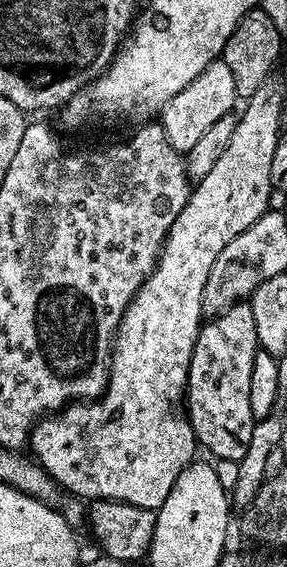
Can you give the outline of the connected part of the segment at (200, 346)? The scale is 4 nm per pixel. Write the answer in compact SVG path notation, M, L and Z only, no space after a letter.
M249 302L233 303L228 310L213 316L198 328L198 339L192 349L192 361L186 382L184 407L188 412L195 440L201 446L203 443L211 451L215 460L240 460L244 457L244 453L248 453L248 444L252 441L252 429L256 422L252 405L248 401L248 389L252 382L252 361L256 361L256 353L259 350L256 317L252 317Z

